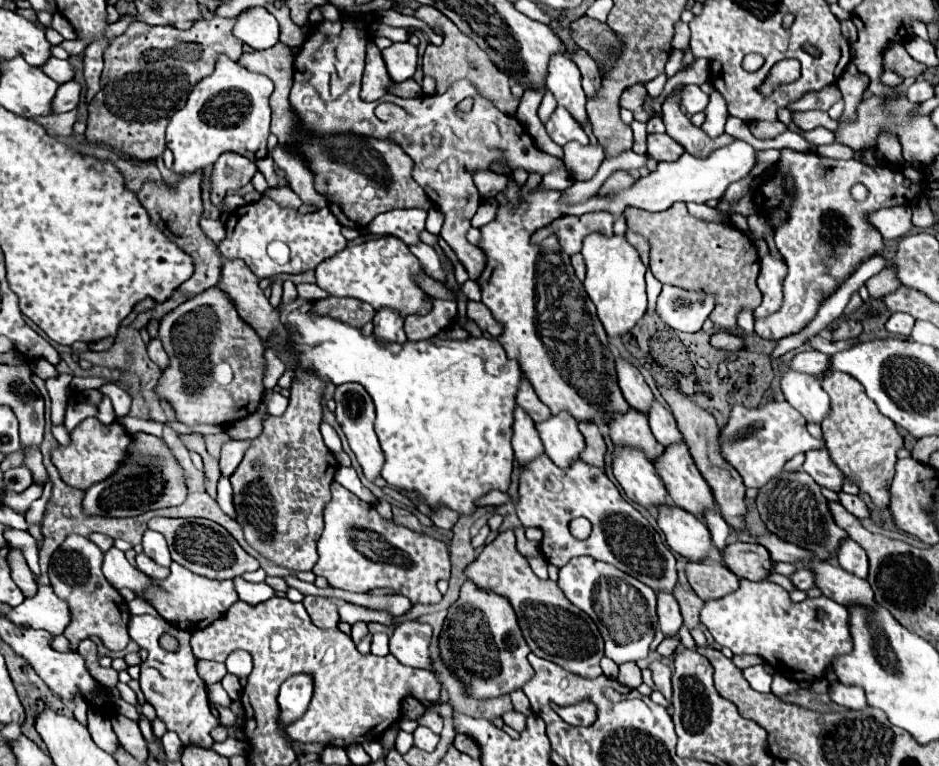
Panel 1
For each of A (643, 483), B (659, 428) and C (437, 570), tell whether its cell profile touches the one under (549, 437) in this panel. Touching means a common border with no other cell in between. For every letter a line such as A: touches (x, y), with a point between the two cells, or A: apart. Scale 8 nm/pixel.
A: apart
B: apart
C: apart

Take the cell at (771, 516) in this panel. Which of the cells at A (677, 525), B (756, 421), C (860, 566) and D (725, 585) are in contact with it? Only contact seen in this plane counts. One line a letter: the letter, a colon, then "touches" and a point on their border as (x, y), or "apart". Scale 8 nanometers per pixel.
A: apart
B: touches (771, 479)
C: touches (839, 547)
D: apart

